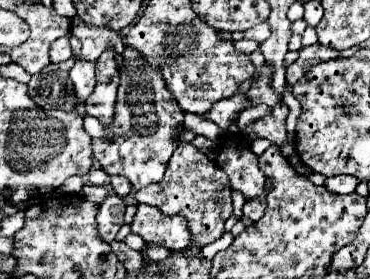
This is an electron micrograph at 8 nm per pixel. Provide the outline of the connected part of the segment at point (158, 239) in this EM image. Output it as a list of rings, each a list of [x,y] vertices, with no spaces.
[[[138,205],[132,233],[138,233],[148,243],[166,245],[172,251],[182,251],[192,243],[188,223],[182,215],[162,215],[162,211],[150,205]]]

